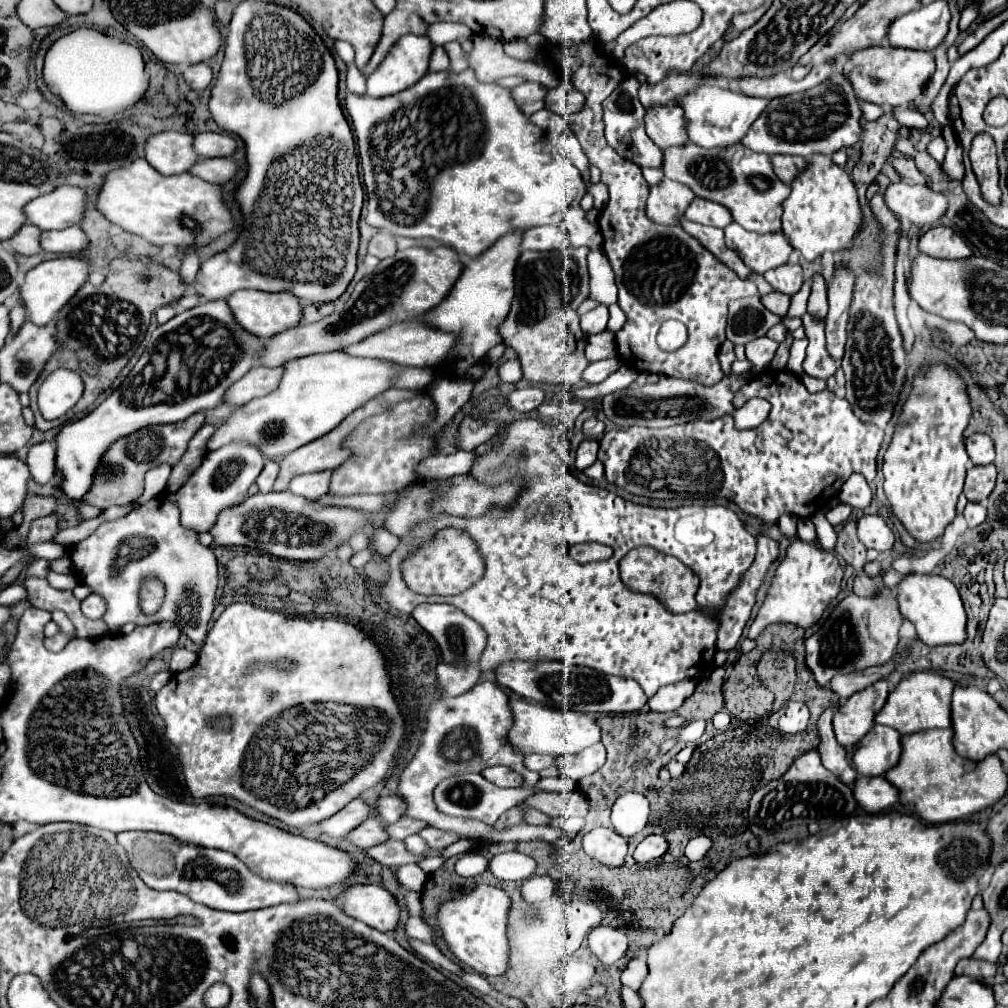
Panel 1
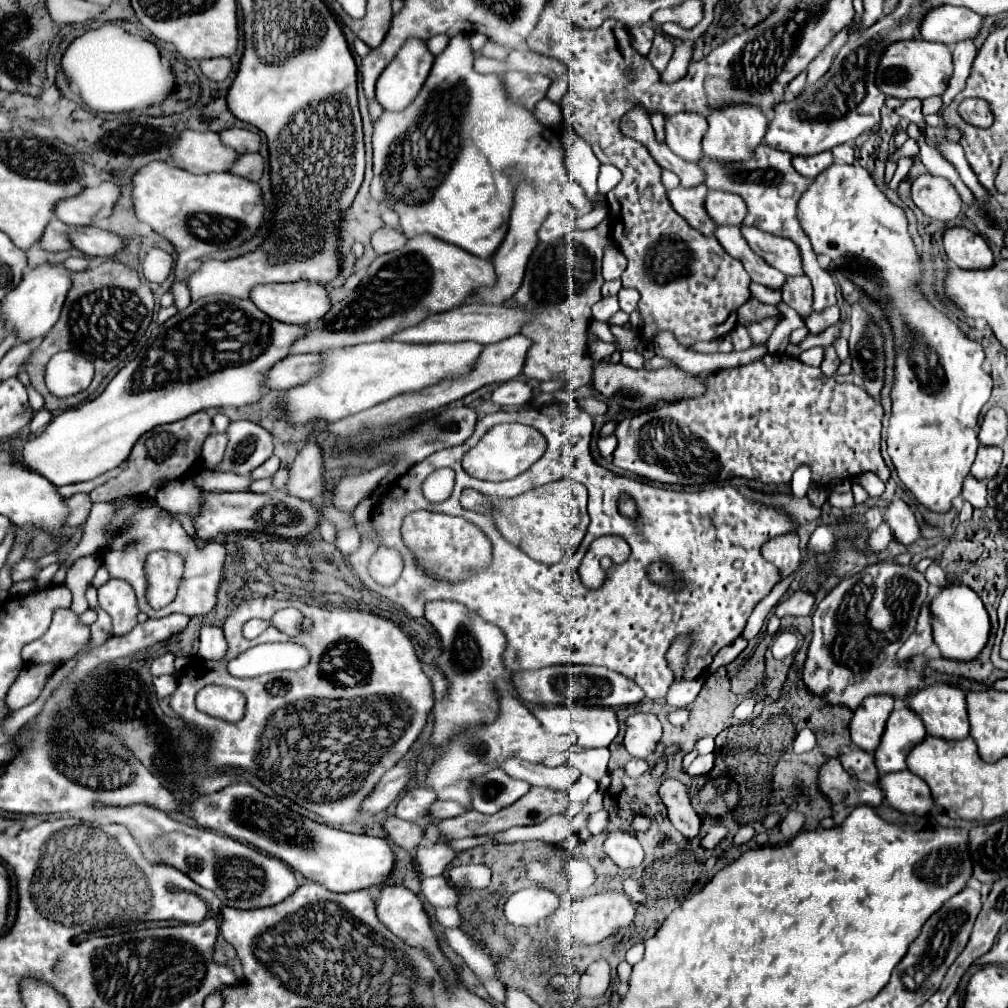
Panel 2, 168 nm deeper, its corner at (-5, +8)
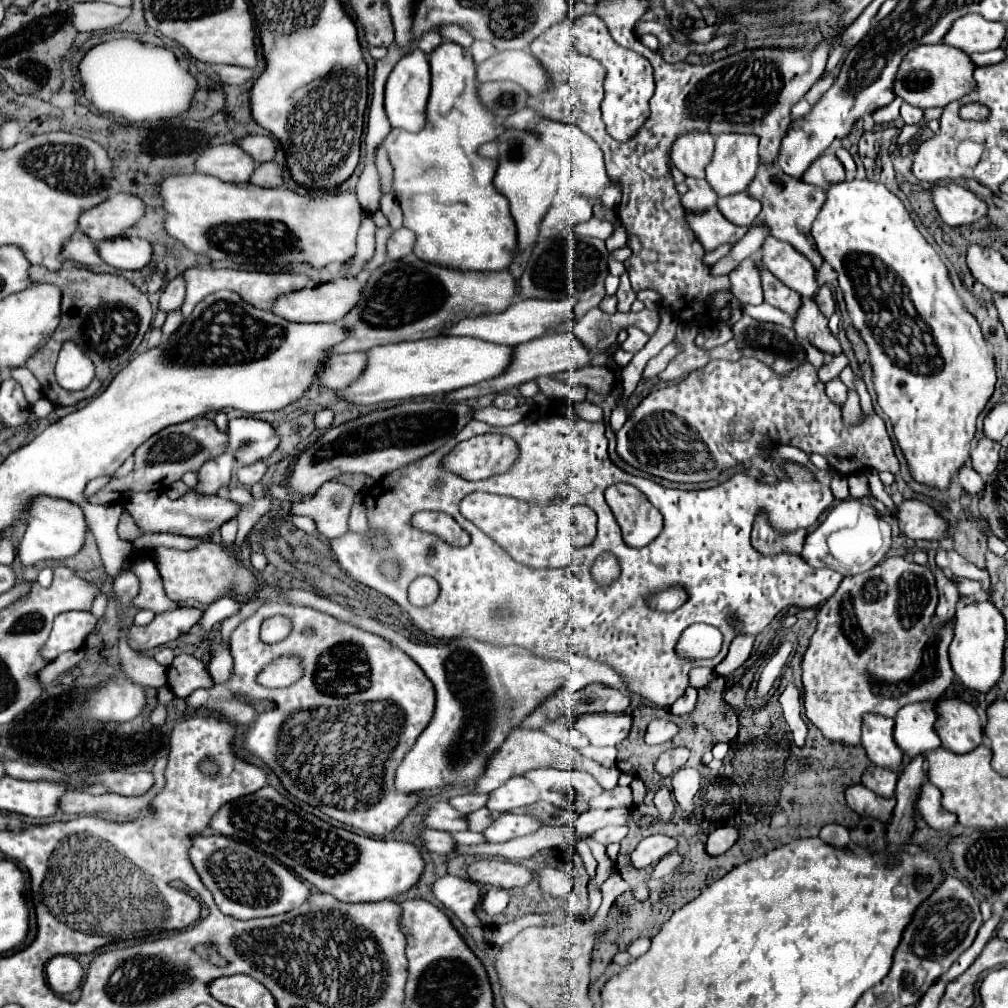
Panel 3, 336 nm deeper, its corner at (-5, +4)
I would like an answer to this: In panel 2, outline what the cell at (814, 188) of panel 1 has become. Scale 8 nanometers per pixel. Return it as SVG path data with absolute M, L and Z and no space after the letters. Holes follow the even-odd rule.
M832 163L826 171L822 171L798 201L798 221L818 255L828 255L834 267L842 271L852 283L880 299L880 307L892 323L898 351L896 381L892 387L892 417L886 439L888 455L900 481L914 495L914 499L930 511L946 513L952 507L954 497L960 495L962 483L970 473L978 449L978 413L992 391L992 379L982 369L982 345L964 337L956 323L936 311L920 295L918 253L908 235L906 215L898 205L888 201L888 197L874 185L870 173L864 167L858 163Z

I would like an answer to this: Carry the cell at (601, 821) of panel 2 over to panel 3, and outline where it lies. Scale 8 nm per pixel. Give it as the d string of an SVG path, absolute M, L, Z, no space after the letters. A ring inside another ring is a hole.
M604 827L604 829L598 829L592 833L592 839L598 841L598 843L616 843L616 841L622 841L624 837L628 835L628 827Z

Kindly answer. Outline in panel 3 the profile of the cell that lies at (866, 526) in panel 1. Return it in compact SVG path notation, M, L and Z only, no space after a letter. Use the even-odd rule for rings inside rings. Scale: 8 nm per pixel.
M906 499L900 503L898 521L904 535L928 541L944 539L950 527L950 523L942 515L938 515L928 503L918 499Z

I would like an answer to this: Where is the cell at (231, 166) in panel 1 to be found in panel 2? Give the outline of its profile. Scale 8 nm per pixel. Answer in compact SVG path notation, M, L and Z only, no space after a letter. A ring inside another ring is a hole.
M260 153L238 155L230 167L230 173L244 177L248 181L258 181L262 177L262 171L264 171L264 159Z

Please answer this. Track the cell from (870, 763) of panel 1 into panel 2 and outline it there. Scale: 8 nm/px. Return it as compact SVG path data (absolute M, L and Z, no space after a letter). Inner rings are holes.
M898 707L886 721L884 735L876 747L874 761L880 773L906 769L906 757L926 737L922 721L910 709Z

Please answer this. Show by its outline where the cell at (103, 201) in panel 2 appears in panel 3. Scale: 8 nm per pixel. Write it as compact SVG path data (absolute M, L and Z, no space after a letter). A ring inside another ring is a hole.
M112 195L104 205L90 209L80 215L80 231L92 237L92 241L122 237L130 227L134 227L146 213L146 205L134 195Z

